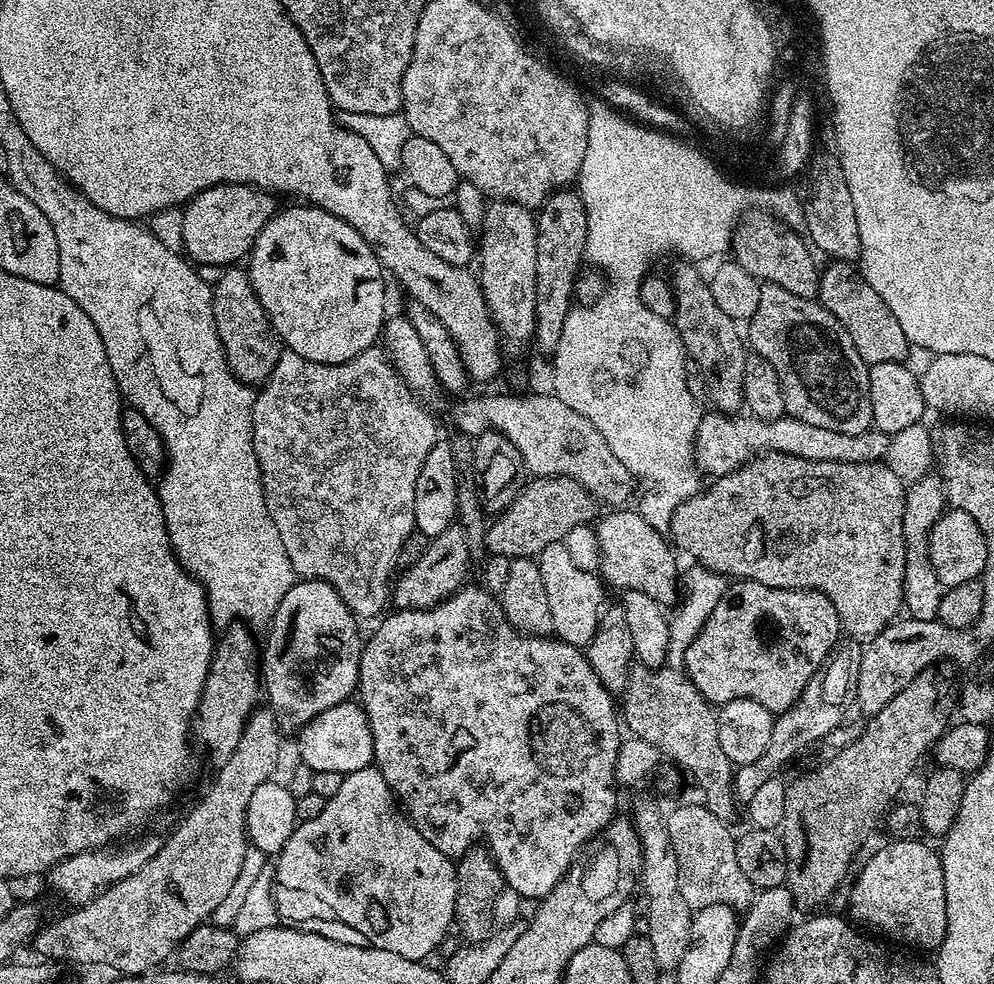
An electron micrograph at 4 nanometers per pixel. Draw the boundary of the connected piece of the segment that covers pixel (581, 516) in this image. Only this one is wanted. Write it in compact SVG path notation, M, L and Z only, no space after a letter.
M537 476L529 480L528 485L525 483L517 491L512 503L495 517L496 521L487 525L484 546L493 556L539 557L546 546L567 541L575 528L591 525L597 519L597 501L578 482L558 476Z

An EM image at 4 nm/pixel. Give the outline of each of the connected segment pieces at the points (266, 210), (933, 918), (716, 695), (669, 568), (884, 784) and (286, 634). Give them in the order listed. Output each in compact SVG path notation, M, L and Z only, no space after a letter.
M219 184L202 190L182 208L183 255L196 266L209 264L223 269L239 265L252 251L262 226L276 215L276 200L273 193L251 188L248 184Z
M923 839L887 843L861 866L856 876L851 919L861 920L856 922L865 929L877 928L881 937L889 936L900 944L939 949L946 938L946 886L939 851L924 844Z
M736 580L727 585L718 606L691 642L683 671L713 706L731 700L753 700L766 706L766 710L773 714L779 714L796 705L796 699L802 690L806 690L810 678L817 676L827 664L841 639L839 636L842 636L842 625L838 610L834 610L826 594L794 588L771 588L753 580Z
M609 511L609 516L601 515L595 525L596 544L600 547L598 572L603 583L608 586L613 584L617 590L642 591L661 606L675 605L678 600L678 570L676 574L677 553L673 545L666 539L665 533L650 526L639 511L626 511Z
M941 662L933 667L922 670L922 674L918 674L918 678L914 678L914 682L910 682L910 686L906 686L898 695L890 702L886 702L886 706L882 706L882 710L878 710L867 721L868 725L860 732L857 740L852 740L845 746L841 752L836 752L817 772L808 772L805 776L800 776L796 781L789 783L785 790L785 818L782 825L782 839L784 849L786 850L786 858L788 859L788 879L786 886L790 890L790 894L794 898L797 909L812 908L808 910L820 910L824 903L835 894L840 888L840 883L844 880L844 875L848 872L848 867L852 864L852 859L860 852L860 847L867 842L872 836L872 831L876 827L881 827L882 821L887 817L890 809L897 803L896 795L900 792L900 787L907 782L912 776L912 771L916 768L916 763L923 758L924 755L931 753L936 747L936 742L944 731L953 723L954 717L958 712L958 701L960 699L961 685L956 684L957 669L951 663Z
M300 578L290 590L286 590L286 598L278 602L276 613L266 628L268 645L262 648L262 692L267 707L276 716L281 733L299 733L305 724L322 714L322 710L338 706L357 691L362 635L356 624L360 625L357 617L347 608L334 586L325 580Z

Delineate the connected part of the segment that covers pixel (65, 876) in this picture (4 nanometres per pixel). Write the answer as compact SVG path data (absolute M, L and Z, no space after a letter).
M144 836L141 840L131 840L127 841L129 844L125 848L120 848L117 852L108 852L112 850L104 848L93 848L90 852L66 858L48 869L46 879L52 883L52 888L58 895L65 896L69 900L69 905L89 904L99 892L103 892L111 884L117 884L122 878L130 878L130 874L134 874L134 870L138 870L143 864L150 862L150 858L154 858L154 854L158 854L162 843L161 837L156 836Z

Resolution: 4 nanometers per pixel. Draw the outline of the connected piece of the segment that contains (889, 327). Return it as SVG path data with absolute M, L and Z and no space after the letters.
M848 262L829 263L828 269L820 272L819 303L824 305L838 322L842 322L842 330L850 334L850 342L854 342L854 350L862 354L862 358L871 366L878 362L905 363L909 358L910 345L906 334L902 334L902 325L898 318L882 302L882 297L866 278Z

